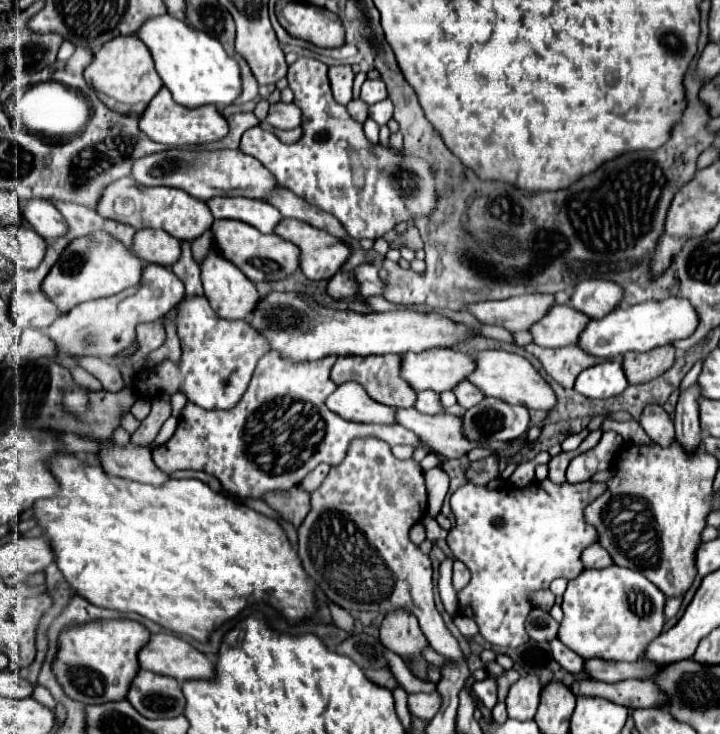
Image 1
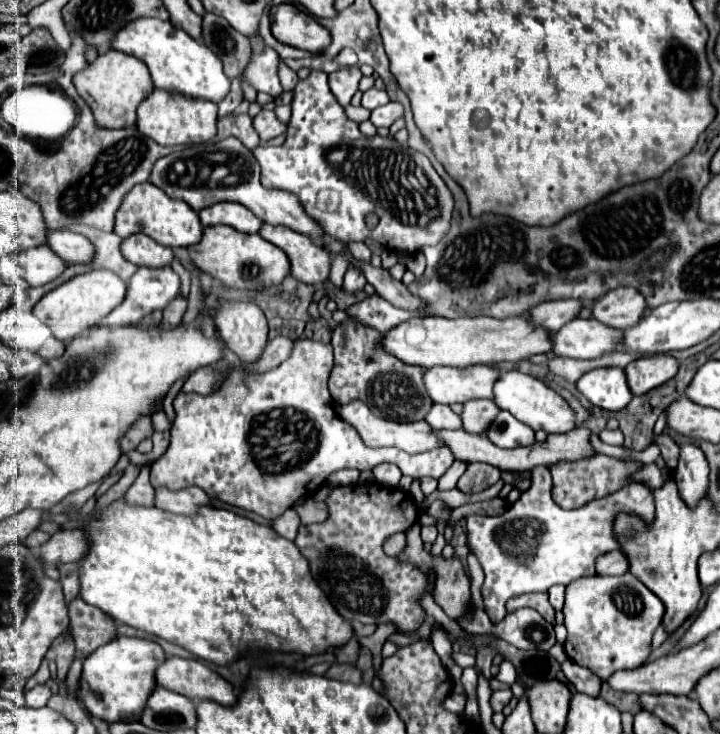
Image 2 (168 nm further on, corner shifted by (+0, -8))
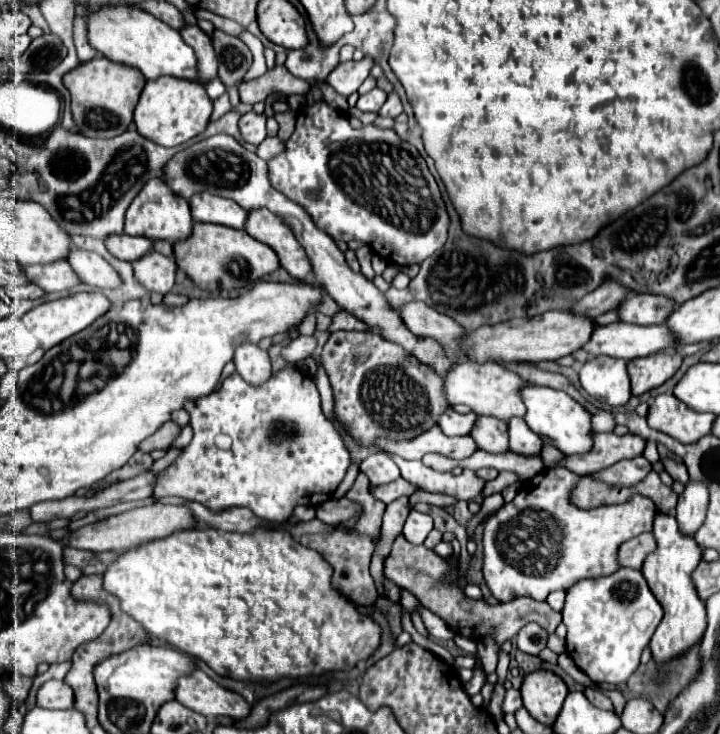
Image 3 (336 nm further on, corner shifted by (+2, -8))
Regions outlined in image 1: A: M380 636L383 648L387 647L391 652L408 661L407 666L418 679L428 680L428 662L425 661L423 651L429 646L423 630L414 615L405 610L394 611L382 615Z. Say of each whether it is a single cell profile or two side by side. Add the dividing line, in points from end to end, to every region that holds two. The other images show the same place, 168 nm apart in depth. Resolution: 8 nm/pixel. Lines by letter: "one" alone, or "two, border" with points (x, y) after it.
A: one

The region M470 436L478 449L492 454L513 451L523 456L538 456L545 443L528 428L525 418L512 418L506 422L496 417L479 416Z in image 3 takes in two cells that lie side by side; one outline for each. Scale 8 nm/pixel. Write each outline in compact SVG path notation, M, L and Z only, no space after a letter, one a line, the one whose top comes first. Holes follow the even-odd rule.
M479 416L470 436L478 444L478 449L487 453L504 454L510 451L507 422L496 417Z
M512 418L507 421L510 451L523 456L538 456L545 440L531 431L525 418Z

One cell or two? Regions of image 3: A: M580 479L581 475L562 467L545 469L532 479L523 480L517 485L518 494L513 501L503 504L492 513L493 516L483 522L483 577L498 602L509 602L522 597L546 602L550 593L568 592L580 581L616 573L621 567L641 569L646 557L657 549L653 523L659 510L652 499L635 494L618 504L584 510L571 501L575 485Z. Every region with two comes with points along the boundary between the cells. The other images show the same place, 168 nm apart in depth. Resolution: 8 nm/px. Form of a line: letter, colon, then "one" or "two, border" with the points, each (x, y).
A: two, border (652, 532), (641, 532), (632, 538), (628, 538), (618, 548), (617, 559), (621, 566)

